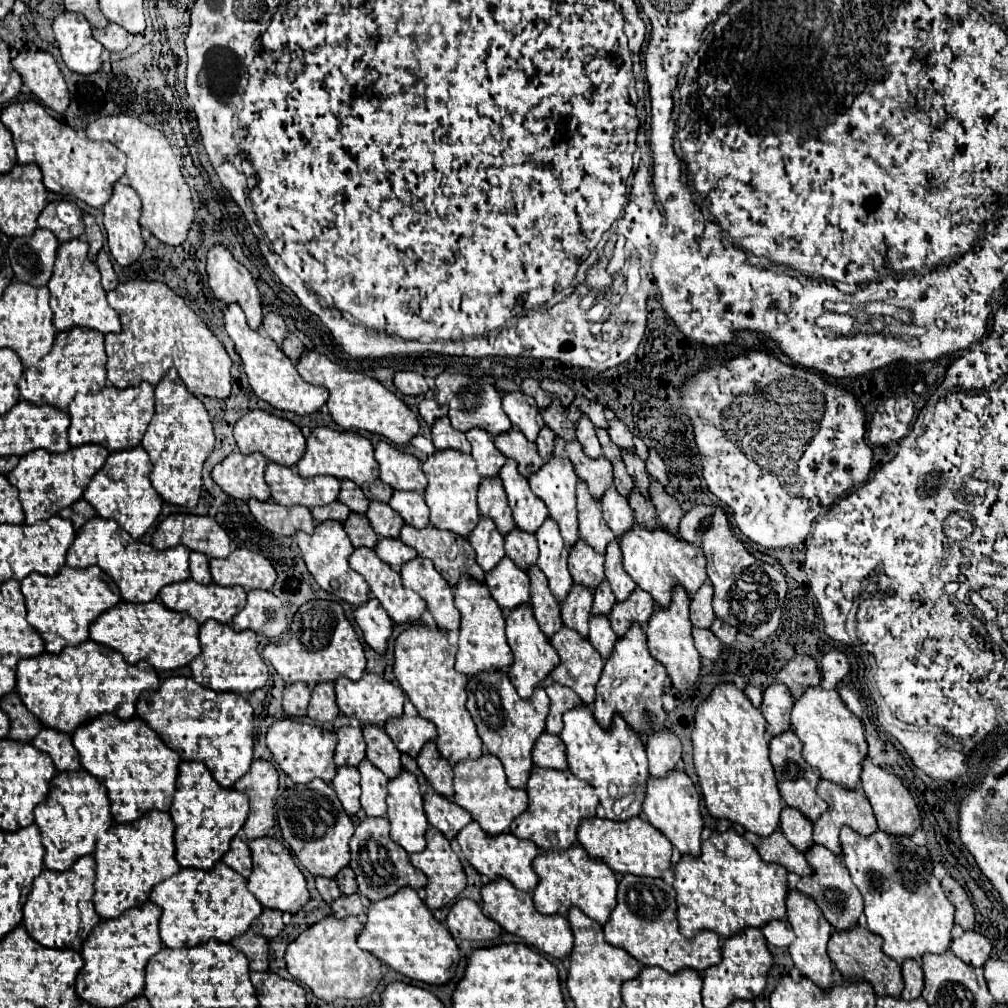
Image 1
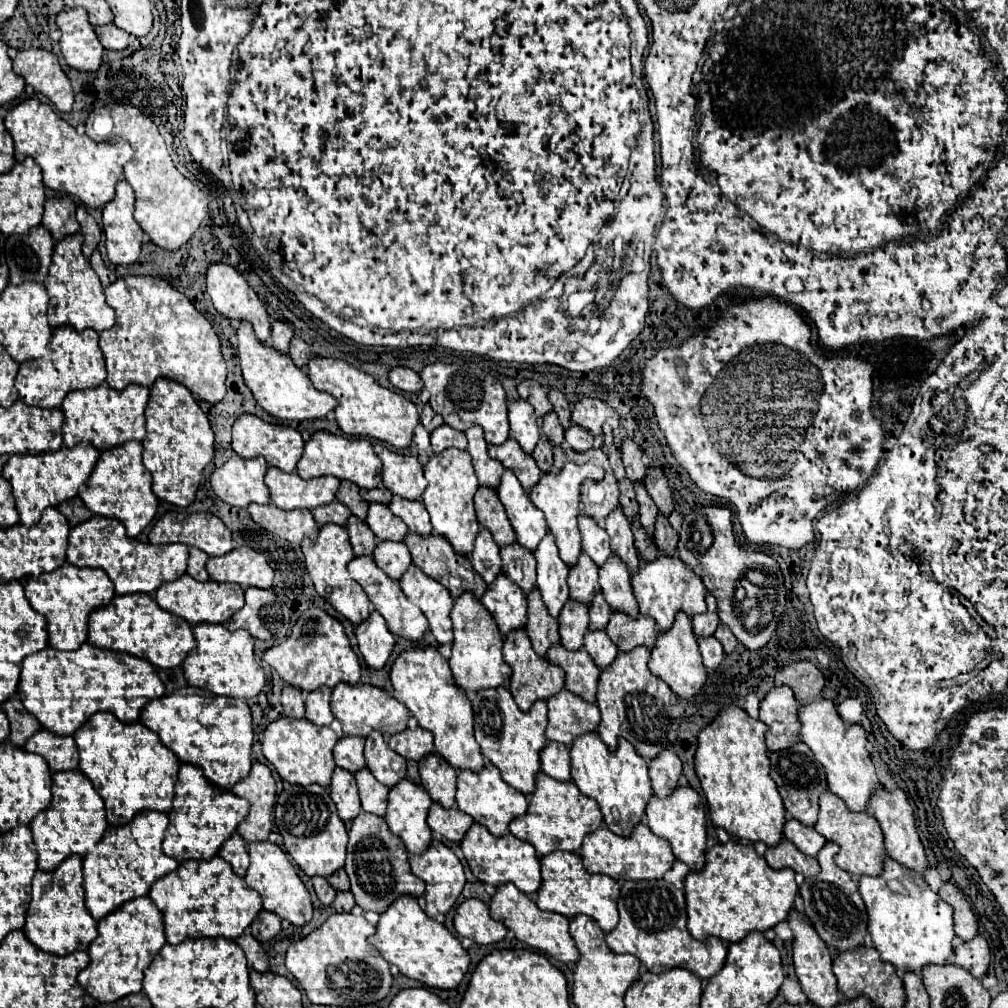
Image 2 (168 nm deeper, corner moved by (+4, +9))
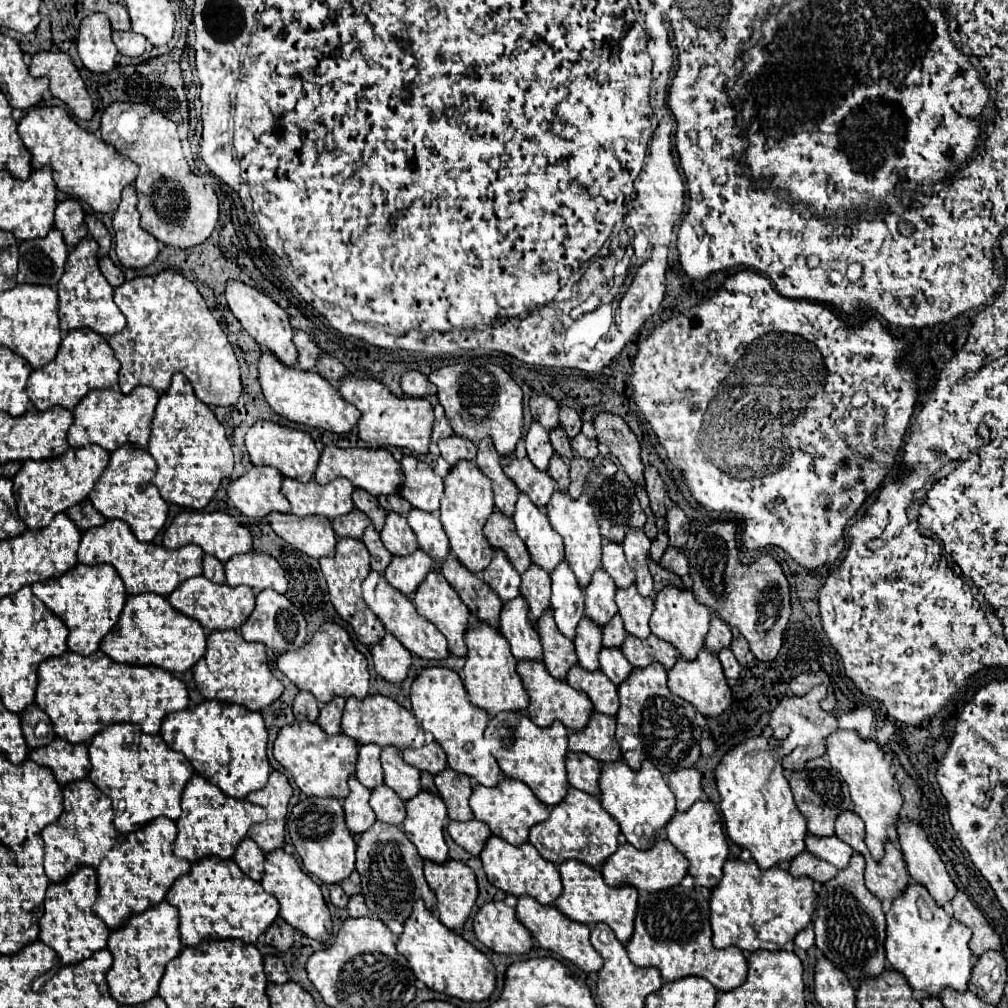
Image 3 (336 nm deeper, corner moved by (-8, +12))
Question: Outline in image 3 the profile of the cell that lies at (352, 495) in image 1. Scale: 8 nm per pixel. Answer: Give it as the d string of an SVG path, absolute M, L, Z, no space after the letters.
M356 489L354 495L352 495L352 499L354 499L356 509L362 511L362 513L366 513L366 515L372 519L374 529L376 529L376 531L382 531L382 527L384 527L384 519L386 519L386 511L380 507L378 499L376 499L374 495L366 493L364 489Z

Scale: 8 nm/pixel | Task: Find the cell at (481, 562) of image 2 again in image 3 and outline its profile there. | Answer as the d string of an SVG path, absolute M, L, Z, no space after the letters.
M494 549L494 559L480 573L480 577L492 591L496 591L502 603L512 601L520 595L520 575L514 571L514 567L500 549Z

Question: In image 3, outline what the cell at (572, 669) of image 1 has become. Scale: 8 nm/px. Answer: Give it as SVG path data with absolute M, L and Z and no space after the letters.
M572 667L568 673L568 685L576 687L578 691L584 691L590 701L594 703L594 709L602 715L616 715L618 713L618 693L616 685L602 675L602 671L584 671L582 667Z

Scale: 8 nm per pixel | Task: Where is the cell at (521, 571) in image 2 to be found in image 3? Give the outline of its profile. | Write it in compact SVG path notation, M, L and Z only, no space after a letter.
M530 565L530 569L522 575L520 595L528 603L528 619L536 625L540 615L550 607L550 575L540 567Z

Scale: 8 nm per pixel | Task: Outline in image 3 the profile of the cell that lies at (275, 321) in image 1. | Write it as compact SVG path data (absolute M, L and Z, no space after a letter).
M296 331L296 333L294 333L294 345L296 345L298 353L300 353L298 365L300 365L304 371L314 371L316 361L320 359L320 349L310 341L310 337L308 337L304 331Z

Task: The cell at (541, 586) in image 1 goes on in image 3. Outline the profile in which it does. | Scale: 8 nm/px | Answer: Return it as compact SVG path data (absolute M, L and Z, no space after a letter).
M552 609L544 611L544 615L538 621L538 635L544 647L544 665L548 673L556 679L566 679L568 671L578 663L574 643L566 639L552 617Z

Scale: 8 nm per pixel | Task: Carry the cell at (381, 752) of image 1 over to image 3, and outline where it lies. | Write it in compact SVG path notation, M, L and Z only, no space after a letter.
M394 747L382 749L382 767L384 767L384 783L402 801L412 799L422 791L420 771L408 763L404 763L402 755Z

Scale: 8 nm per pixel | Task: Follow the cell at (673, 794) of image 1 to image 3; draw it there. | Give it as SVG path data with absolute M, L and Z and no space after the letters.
M696 801L686 813L676 813L666 825L666 837L690 861L690 875L698 887L714 889L722 879L722 867L728 857L728 843L722 827L722 817L710 801Z

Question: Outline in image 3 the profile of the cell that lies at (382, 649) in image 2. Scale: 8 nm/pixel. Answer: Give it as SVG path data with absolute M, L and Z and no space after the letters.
M386 633L386 637L372 647L372 661L376 673L384 681L400 683L408 677L412 655L402 647L398 639L394 639L392 633Z

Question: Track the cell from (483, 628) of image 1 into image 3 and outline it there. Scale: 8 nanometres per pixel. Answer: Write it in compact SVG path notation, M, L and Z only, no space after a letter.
M476 623L466 633L466 647L468 655L462 677L468 699L488 715L498 715L502 711L524 711L528 707L528 695L520 683L516 673L516 659L512 657L504 635L486 623Z

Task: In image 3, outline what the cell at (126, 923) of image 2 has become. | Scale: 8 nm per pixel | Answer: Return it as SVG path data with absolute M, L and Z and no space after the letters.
M162 901L144 913L132 915L124 927L110 933L108 949L114 955L114 965L106 975L112 997L120 1005L136 1005L156 997L168 961L172 961L182 951L176 907Z

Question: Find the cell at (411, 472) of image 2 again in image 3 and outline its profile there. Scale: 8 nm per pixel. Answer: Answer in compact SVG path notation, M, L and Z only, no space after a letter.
M404 455L402 461L402 471L404 471L404 485L400 489L400 495L416 509L436 513L440 509L440 499L442 499L442 477L436 475L436 471L412 457Z

